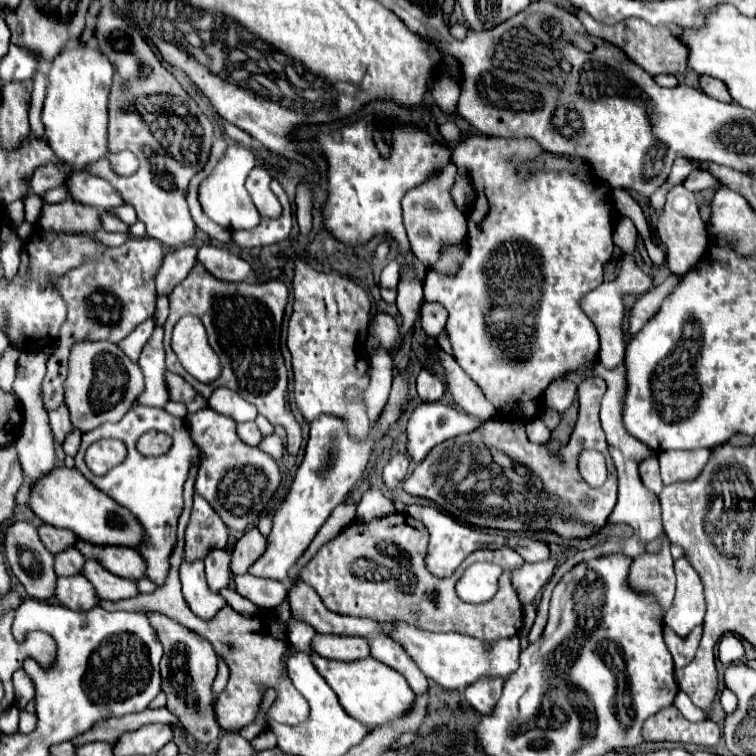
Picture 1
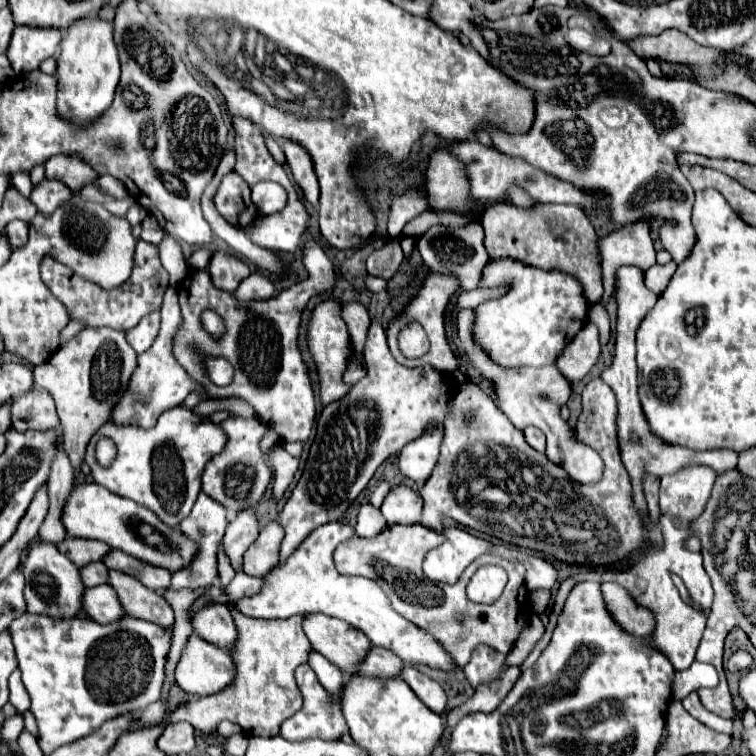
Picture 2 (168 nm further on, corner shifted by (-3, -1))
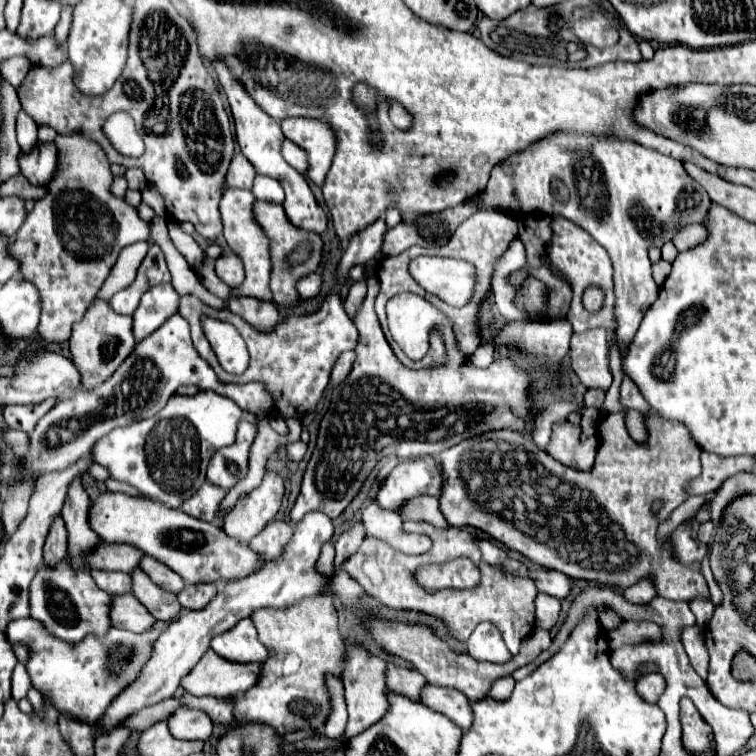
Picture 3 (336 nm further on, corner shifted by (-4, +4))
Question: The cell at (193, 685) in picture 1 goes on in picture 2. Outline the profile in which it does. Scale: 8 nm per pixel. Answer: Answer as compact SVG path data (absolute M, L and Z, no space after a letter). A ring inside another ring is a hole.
M197 634L189 636L175 668L175 680L183 690L197 696L209 696L231 684L233 676L235 666L227 650L203 642Z

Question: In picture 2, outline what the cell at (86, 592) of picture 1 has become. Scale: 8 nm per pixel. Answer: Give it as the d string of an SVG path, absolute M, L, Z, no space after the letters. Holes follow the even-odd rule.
M95 586L95 588L85 588L83 594L83 612L99 622L99 624L109 624L115 622L117 618L125 616L123 606L117 600L115 590L107 586Z

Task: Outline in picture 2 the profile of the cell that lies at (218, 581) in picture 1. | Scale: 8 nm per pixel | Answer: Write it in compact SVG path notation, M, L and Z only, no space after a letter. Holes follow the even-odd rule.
M251 510L239 512L237 518L227 526L223 538L223 550L235 570L241 566L243 554L255 542L257 534L259 534L259 522Z

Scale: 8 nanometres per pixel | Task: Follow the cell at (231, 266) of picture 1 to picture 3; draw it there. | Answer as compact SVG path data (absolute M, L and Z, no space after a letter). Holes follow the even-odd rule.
M228 253L216 259L216 273L230 287L238 287L244 281L244 265L240 257L236 257L234 253Z

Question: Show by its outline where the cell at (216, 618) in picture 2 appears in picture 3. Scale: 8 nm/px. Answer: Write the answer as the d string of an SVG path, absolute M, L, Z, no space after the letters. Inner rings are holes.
M250 617L240 621L232 631L216 635L212 639L212 651L232 663L264 663L270 657Z

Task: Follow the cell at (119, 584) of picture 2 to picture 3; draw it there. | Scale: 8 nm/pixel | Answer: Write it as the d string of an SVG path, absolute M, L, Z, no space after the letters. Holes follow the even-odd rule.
M136 569L132 573L134 595L140 599L142 605L158 619L158 621L172 621L182 613L182 605L176 601L176 595L160 589L152 583L152 579L142 571Z

